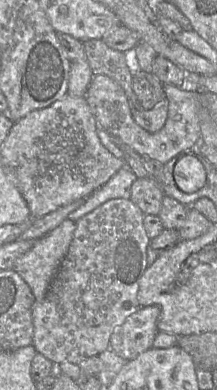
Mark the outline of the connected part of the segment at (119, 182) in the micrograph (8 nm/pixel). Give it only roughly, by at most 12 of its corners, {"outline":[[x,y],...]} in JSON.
{"outline":[[124,165],[68,215],[76,222],[110,199],[129,199],[136,178]]}

